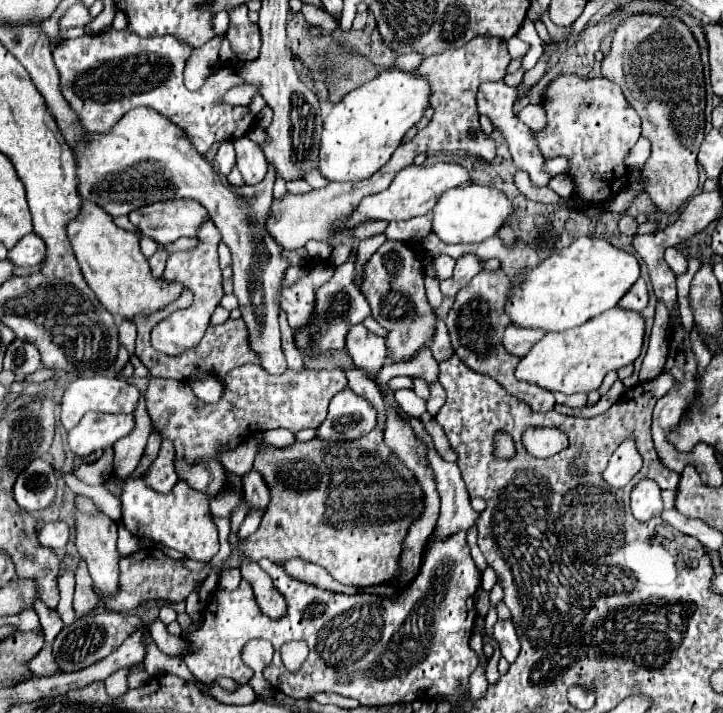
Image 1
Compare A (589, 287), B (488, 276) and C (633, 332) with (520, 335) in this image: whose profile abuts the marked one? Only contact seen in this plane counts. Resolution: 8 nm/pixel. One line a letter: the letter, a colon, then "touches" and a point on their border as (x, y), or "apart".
A: touches (528, 327)
B: touches (504, 346)
C: touches (531, 346)

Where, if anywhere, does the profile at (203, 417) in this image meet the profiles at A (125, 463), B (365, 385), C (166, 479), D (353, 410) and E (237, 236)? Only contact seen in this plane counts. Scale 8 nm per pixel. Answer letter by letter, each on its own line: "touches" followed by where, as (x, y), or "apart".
A: touches (147, 410)
B: touches (344, 375)
C: touches (172, 443)
D: touches (328, 406)
E: touches (268, 372)

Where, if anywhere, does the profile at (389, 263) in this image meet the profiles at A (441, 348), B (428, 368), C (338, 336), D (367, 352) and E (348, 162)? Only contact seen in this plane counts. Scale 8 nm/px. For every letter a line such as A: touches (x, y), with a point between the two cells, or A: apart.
A: touches (434, 331)
B: touches (411, 359)
C: touches (366, 300)
D: touches (385, 351)
E: apart

